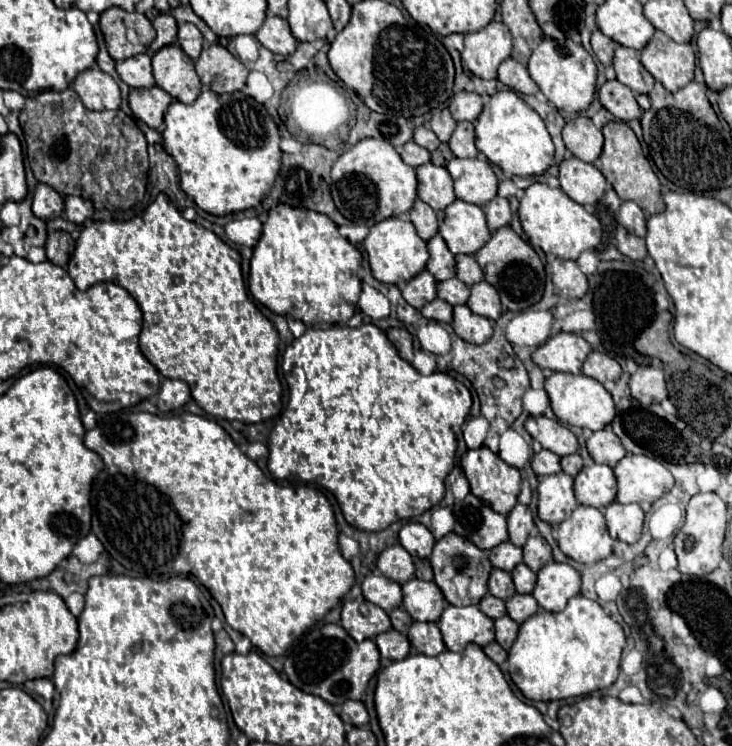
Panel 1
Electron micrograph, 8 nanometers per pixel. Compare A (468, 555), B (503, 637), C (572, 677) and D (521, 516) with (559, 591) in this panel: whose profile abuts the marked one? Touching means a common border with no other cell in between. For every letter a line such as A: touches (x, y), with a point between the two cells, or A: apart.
A: apart
B: apart
C: touches (557, 611)
D: apart

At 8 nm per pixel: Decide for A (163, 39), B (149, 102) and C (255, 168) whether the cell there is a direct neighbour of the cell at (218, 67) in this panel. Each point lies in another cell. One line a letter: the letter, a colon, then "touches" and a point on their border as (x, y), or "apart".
A: apart
B: apart
C: touches (221, 93)

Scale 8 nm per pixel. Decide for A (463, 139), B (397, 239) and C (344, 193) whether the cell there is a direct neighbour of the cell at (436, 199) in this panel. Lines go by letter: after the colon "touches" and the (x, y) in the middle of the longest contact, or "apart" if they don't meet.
A: apart
B: apart
C: touches (416, 182)

